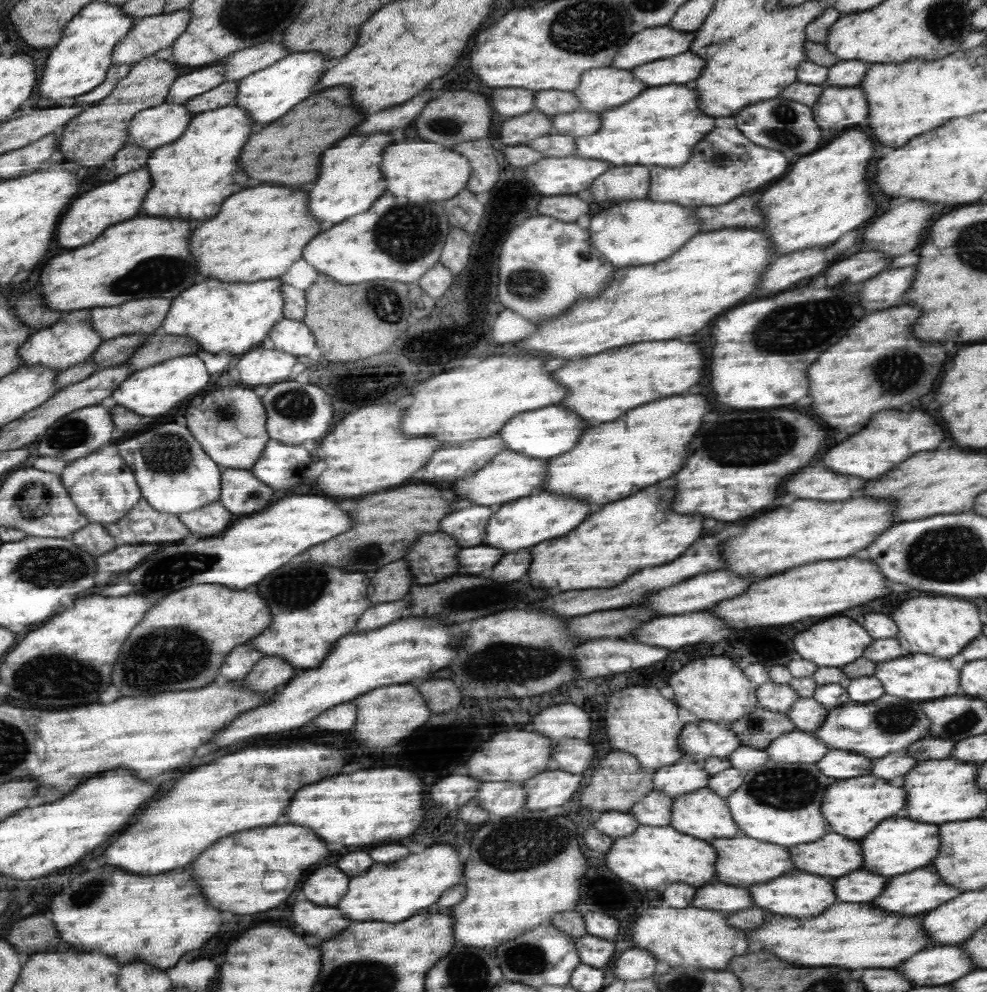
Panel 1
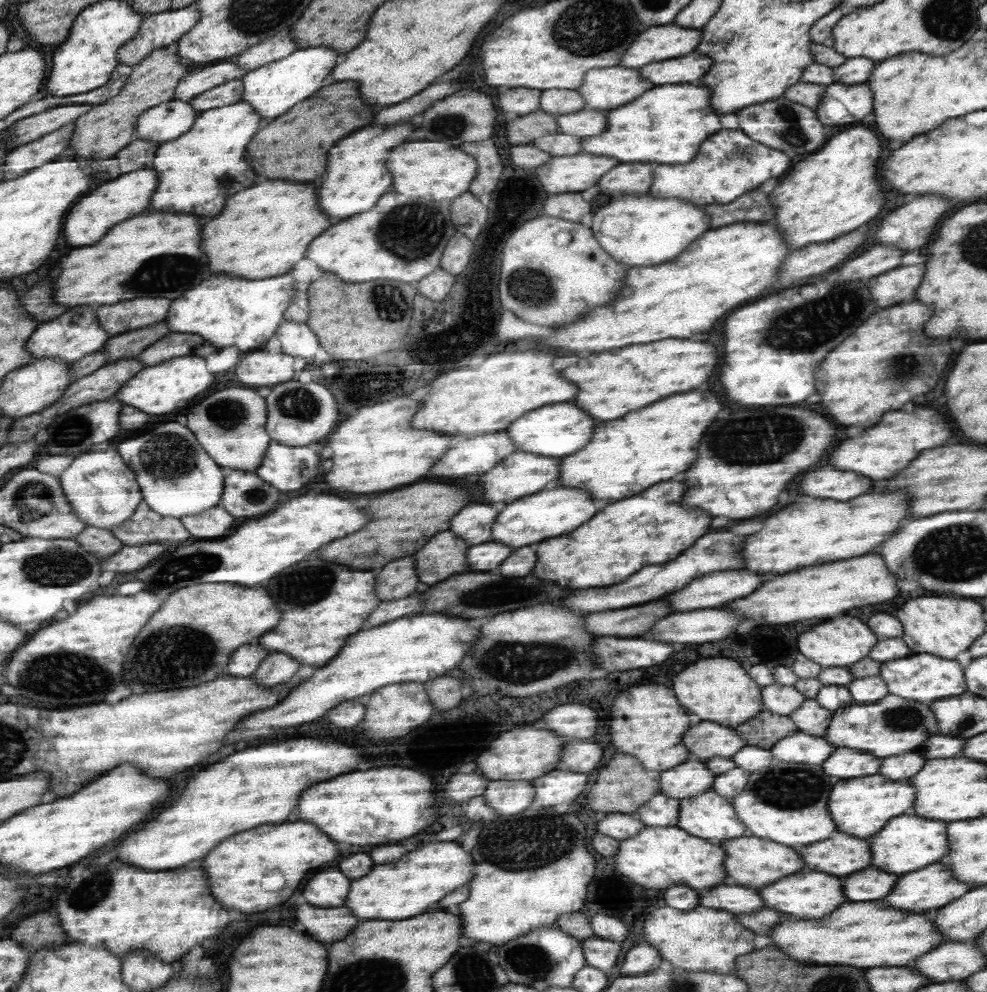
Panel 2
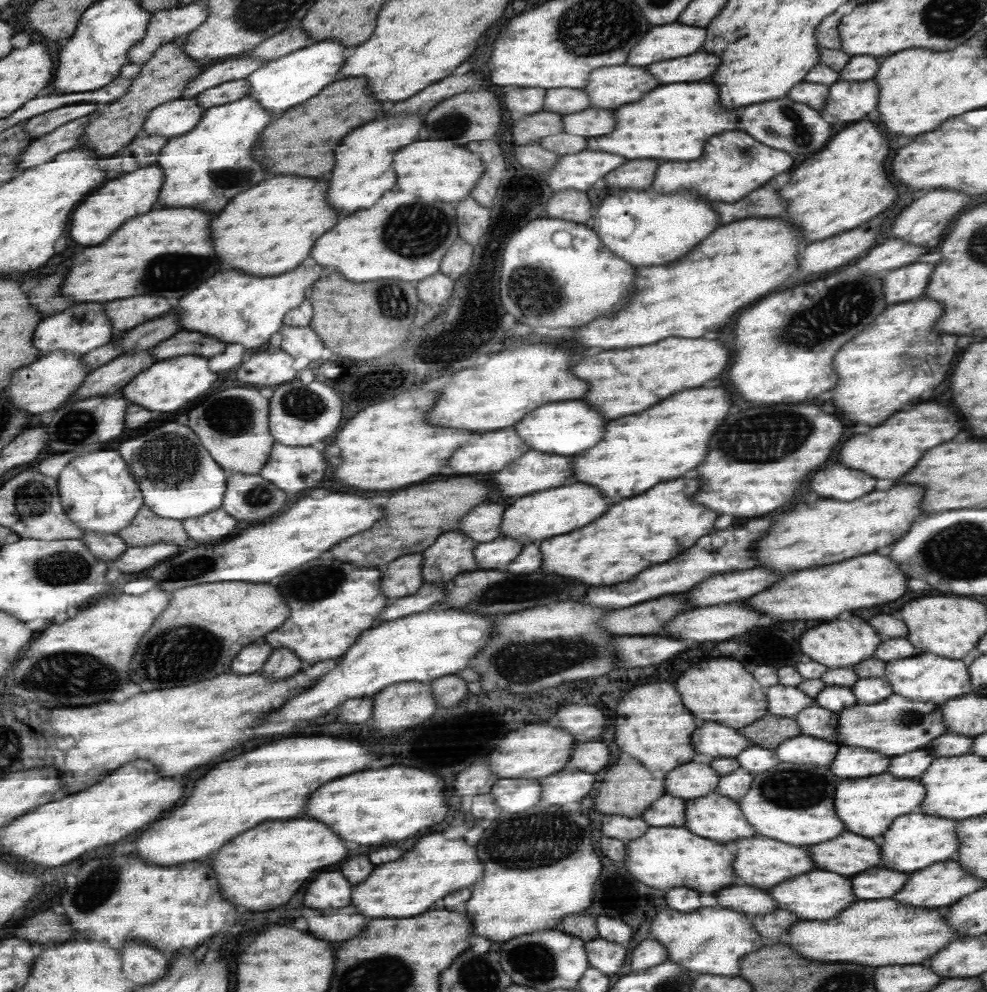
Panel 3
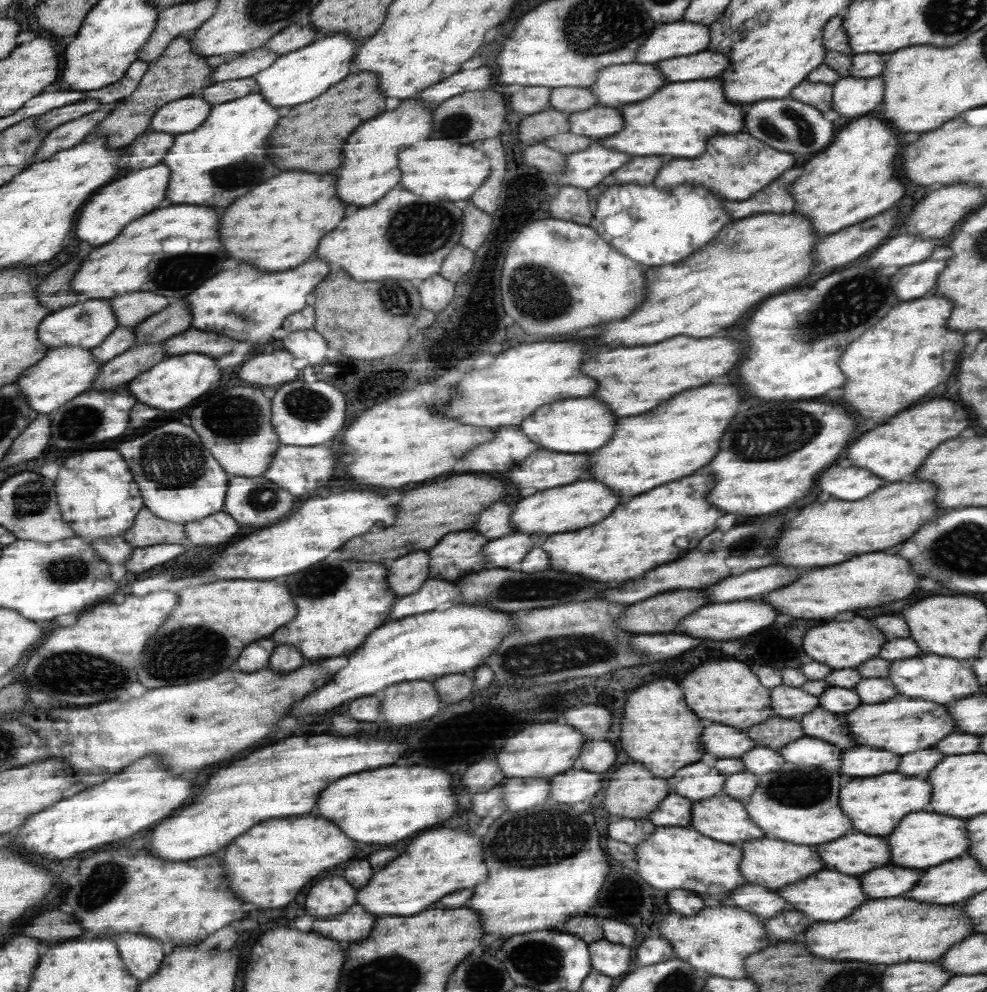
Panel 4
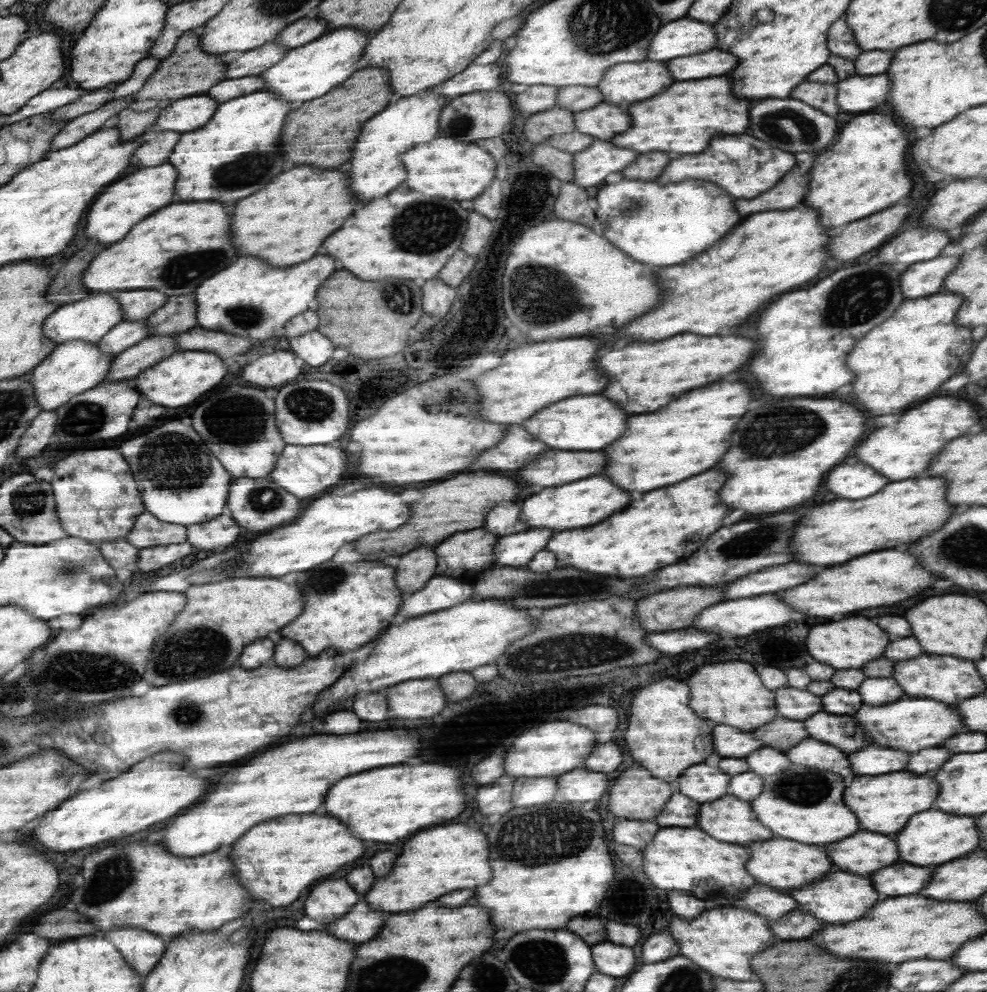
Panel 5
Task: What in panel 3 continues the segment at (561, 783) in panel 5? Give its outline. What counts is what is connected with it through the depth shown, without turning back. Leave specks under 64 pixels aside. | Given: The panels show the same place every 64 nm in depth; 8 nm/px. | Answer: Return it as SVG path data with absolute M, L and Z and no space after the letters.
M560 771L548 777L539 779L543 788L541 802L546 804L568 804L568 802L582 802L586 798L594 784L596 784L597 773L575 771Z

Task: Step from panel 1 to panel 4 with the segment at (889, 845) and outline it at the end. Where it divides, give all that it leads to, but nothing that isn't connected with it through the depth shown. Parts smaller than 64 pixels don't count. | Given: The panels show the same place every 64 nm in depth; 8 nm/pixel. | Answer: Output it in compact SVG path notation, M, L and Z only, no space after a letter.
M914 812L914 816L906 816L906 824L888 836L890 844L894 844L894 864L906 868L930 868L938 866L946 860L954 860L966 854L968 850L968 832L966 820L944 816L936 812Z

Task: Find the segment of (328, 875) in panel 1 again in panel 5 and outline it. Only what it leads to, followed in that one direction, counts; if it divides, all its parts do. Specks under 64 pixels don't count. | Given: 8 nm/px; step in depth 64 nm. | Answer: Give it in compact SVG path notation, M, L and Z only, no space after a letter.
M328 880L318 884L304 902L304 914L318 924L328 924L342 918L360 900L346 880Z

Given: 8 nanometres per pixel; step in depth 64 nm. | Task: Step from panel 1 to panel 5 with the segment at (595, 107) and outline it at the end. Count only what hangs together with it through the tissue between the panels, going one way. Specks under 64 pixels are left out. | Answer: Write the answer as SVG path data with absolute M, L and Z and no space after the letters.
M630 62L618 64L610 68L610 76L606 76L606 84L600 84L602 92L606 92L606 102L622 104L622 102L640 102L652 98L674 84L666 62Z

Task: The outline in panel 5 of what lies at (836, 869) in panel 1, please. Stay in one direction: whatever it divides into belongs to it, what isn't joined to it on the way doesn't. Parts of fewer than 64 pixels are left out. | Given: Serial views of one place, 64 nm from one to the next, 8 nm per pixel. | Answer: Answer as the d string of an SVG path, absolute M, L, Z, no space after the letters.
M868 830L856 832L850 840L828 844L826 852L834 856L834 864L838 864L840 870L858 874L872 874L900 858L894 838Z

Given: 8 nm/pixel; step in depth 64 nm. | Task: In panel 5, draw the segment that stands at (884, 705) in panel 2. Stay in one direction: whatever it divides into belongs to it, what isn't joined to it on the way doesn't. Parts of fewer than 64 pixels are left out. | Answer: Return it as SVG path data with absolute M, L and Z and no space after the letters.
M902 698L898 702L886 704L886 706L862 706L856 716L866 724L866 732L878 740L880 746L906 750L906 752L918 752L922 748L934 748L944 746L948 738L962 732L962 716L956 708L950 708L948 704L936 702L936 700L924 700L924 698Z

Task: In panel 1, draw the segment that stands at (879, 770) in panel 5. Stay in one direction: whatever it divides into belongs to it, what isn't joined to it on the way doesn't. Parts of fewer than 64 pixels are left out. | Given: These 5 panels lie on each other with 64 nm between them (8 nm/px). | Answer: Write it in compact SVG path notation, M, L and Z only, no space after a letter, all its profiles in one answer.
M830 750L826 758L818 762L818 768L822 768L826 776L846 780L846 778L856 778L858 774L870 774L872 760L866 756L858 756L854 752L846 752L846 750Z

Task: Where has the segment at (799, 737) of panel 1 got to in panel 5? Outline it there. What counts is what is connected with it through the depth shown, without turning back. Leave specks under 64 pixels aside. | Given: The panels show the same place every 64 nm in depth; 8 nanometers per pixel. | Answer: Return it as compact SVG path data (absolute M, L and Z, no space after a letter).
M804 740L798 744L798 748L791 748L786 752L788 758L792 758L793 764L802 766L814 766L820 770L834 772L838 776L850 774L850 762L846 754L842 754L838 748L822 744L818 740Z

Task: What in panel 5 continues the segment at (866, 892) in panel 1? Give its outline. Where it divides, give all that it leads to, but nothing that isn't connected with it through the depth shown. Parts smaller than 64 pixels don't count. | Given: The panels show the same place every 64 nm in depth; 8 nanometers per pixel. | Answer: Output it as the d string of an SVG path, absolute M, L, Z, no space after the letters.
M894 864L890 868L882 868L882 872L874 874L874 884L878 884L878 892L884 896L906 896L916 894L928 886L934 868L912 866L912 864Z

